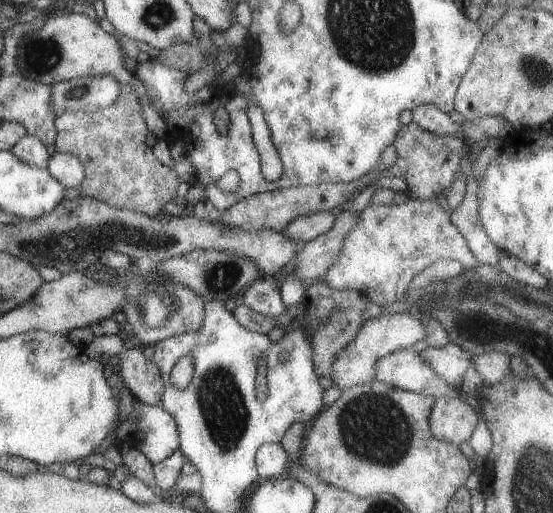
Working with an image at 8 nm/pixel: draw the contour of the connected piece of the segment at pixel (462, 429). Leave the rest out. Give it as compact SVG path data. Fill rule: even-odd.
M464 396L436 398L429 416L429 429L439 441L460 446L468 442L481 416L466 403Z

